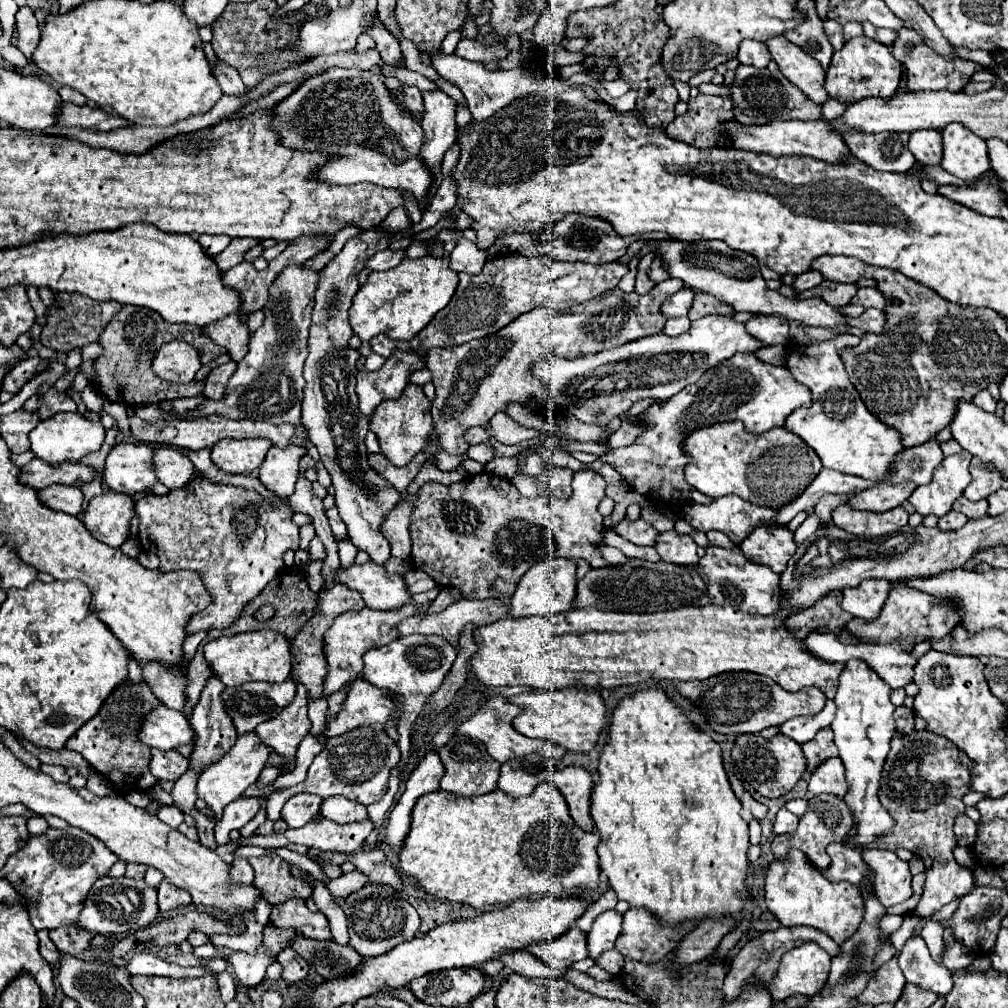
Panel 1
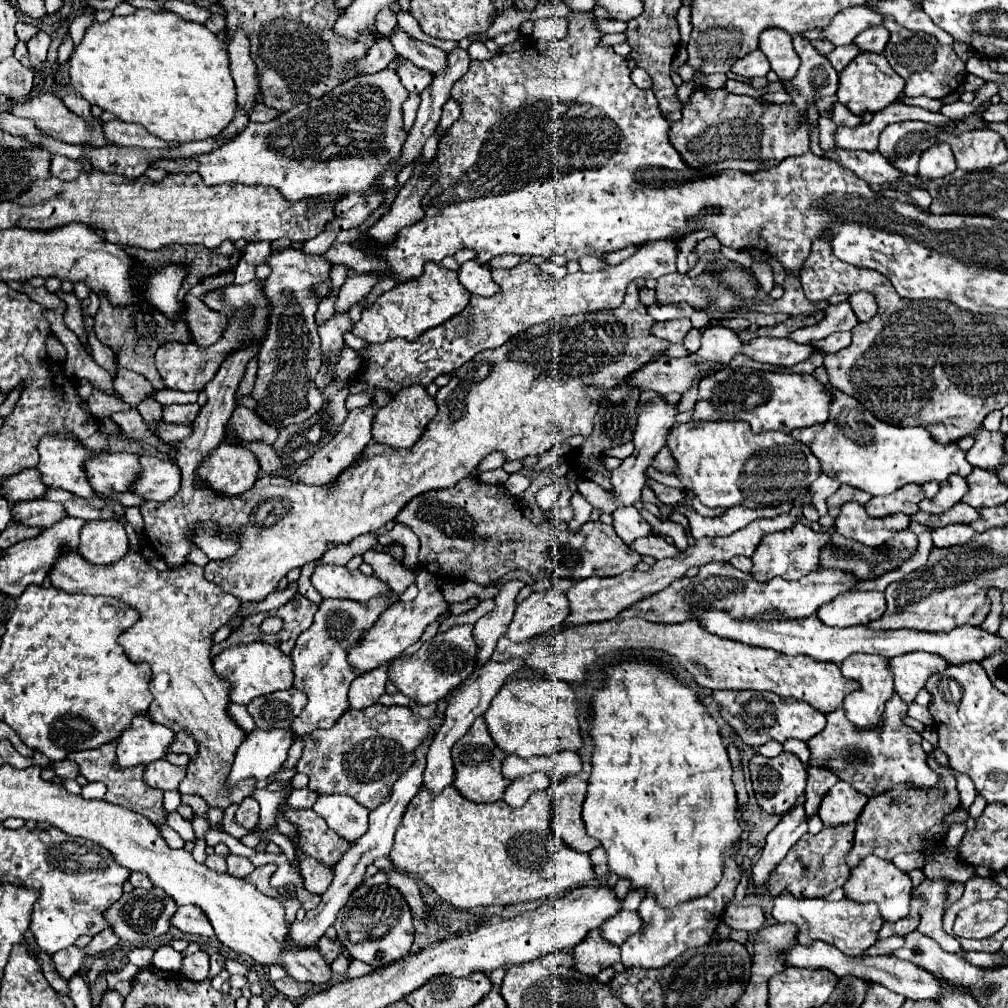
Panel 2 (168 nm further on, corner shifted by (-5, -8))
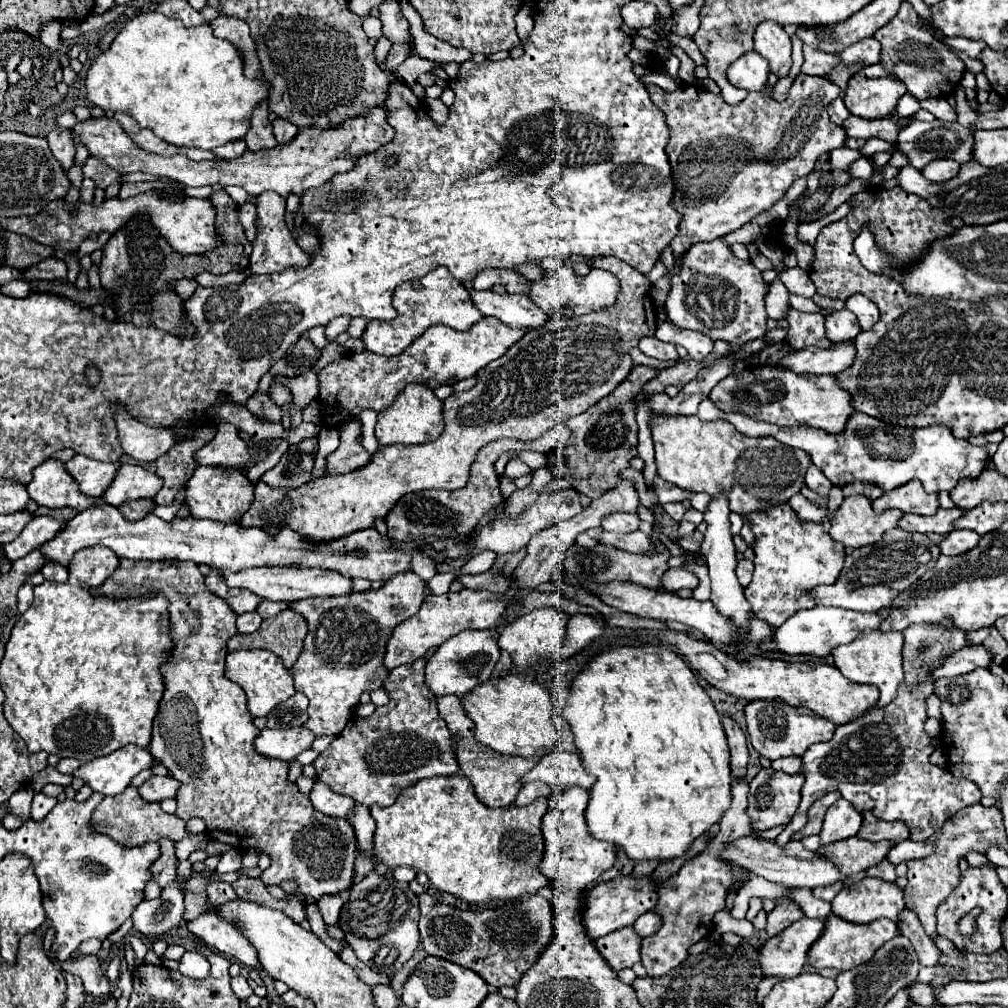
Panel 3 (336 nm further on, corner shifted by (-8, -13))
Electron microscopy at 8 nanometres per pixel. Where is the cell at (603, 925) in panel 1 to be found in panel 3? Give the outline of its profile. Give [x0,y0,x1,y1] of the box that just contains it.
[633,913,661,939]

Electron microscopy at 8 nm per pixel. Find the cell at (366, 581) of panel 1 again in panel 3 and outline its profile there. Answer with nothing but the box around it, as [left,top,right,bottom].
[223,567,353,601]

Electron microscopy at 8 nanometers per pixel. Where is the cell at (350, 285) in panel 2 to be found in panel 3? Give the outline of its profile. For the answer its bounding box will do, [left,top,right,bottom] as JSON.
[325,317,351,341]

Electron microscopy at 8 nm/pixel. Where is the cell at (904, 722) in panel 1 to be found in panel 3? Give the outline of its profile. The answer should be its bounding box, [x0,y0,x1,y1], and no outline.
[775,625,983,845]

